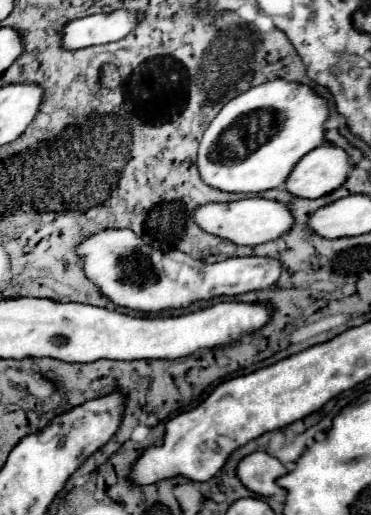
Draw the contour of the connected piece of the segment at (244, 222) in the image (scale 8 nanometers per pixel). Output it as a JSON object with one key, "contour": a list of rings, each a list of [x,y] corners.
{"contour":[[[258,196],[244,198],[244,200],[238,200],[238,202],[228,202],[228,204],[200,206],[194,212],[194,220],[204,232],[216,234],[220,238],[226,238],[230,242],[244,244],[244,246],[266,244],[270,240],[276,240],[276,238],[284,236],[294,226],[294,214],[288,208],[288,204],[278,202],[278,200],[258,198]]]}

